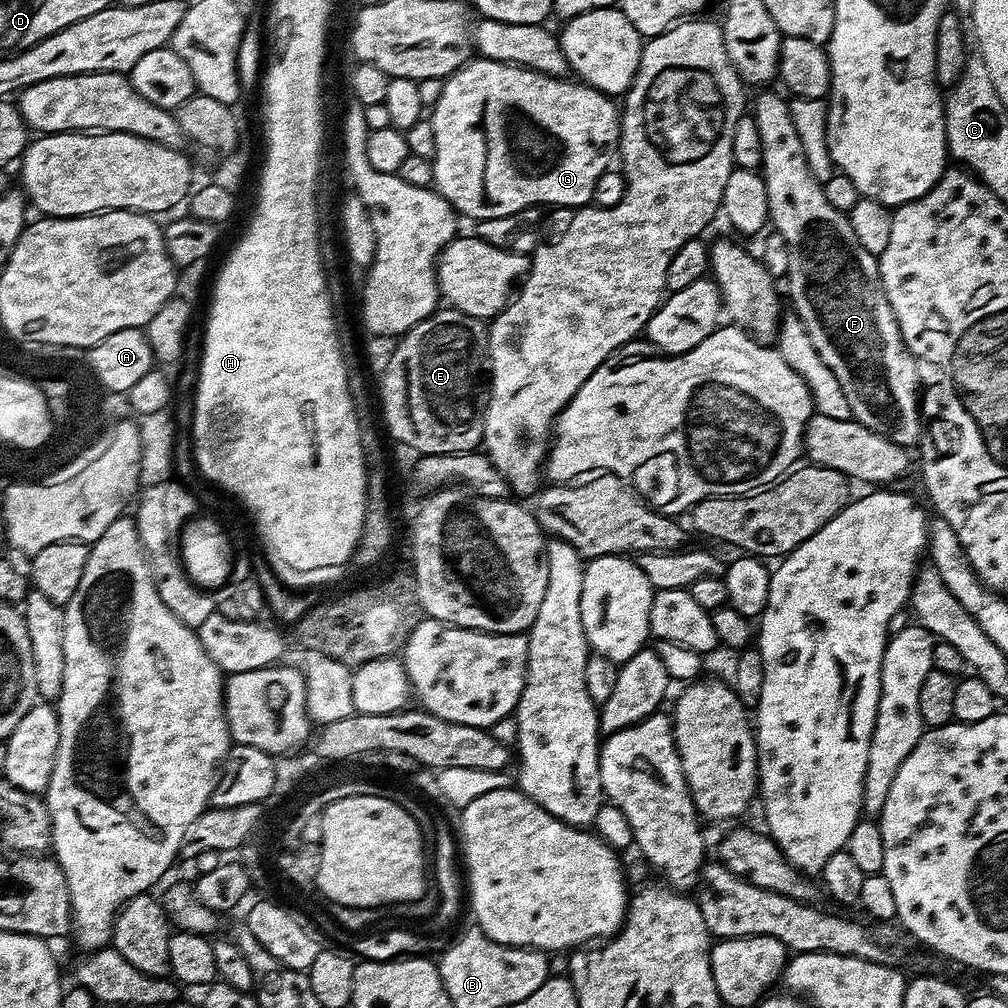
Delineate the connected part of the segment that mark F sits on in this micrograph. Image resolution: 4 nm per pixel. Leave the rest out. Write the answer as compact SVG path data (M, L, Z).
M768 92L757 98L754 117L761 136L762 175L768 195L770 224L775 231L782 234L782 238L786 238L792 255L786 283L788 292L792 295L792 304L796 307L795 315L810 334L822 362L826 362L826 366L834 370L838 382L842 382L846 402L850 402L852 419L882 434L890 442L911 449L912 444L919 445L922 440L921 365L917 357L904 346L900 327L894 318L894 310L890 308L886 290L882 286L878 257L862 246L854 226L850 226L848 213L830 206L823 183L816 179L806 162L806 150L802 150L802 141L798 138L798 130L794 130L788 106L787 99L783 100L782 97Z

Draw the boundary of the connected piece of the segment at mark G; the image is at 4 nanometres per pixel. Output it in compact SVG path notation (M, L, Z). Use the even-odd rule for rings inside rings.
M473 58L464 65L463 68L459 68L456 72L452 73L451 76L444 80L444 89L442 94L438 98L438 102L431 105L430 108L430 119L434 126L434 150L436 151L435 156L432 157L432 178L434 181L435 191L439 192L453 208L456 209L457 213L461 217L472 216L473 221L485 220L486 218L506 218L510 214L518 214L522 210L527 208L535 208L537 206L545 206L544 204L557 204L560 208L568 208L567 210L575 210L577 208L583 208L593 203L592 195L596 192L596 187L600 184L600 179L604 176L604 171L611 166L612 160L614 164L614 157L617 155L620 147L620 118L622 112L618 107L617 101L613 97L607 96L604 92L599 92L597 88L592 88L589 84L585 84L576 78L565 78L562 76L547 76L541 72L534 71L533 68L525 68L518 64L503 64L497 60L485 60L483 58Z

